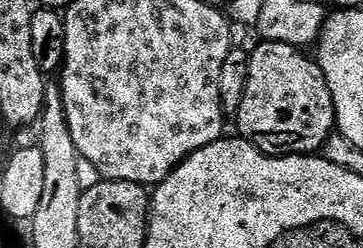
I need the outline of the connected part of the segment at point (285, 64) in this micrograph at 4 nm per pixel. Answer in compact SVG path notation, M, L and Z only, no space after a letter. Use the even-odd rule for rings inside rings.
M261 41L260 47L249 53L250 72L240 110L234 116L239 137L251 142L263 154L287 156L290 154L315 155L323 151L326 140L336 130L336 113L326 76L315 57L307 58L305 51L290 44Z

